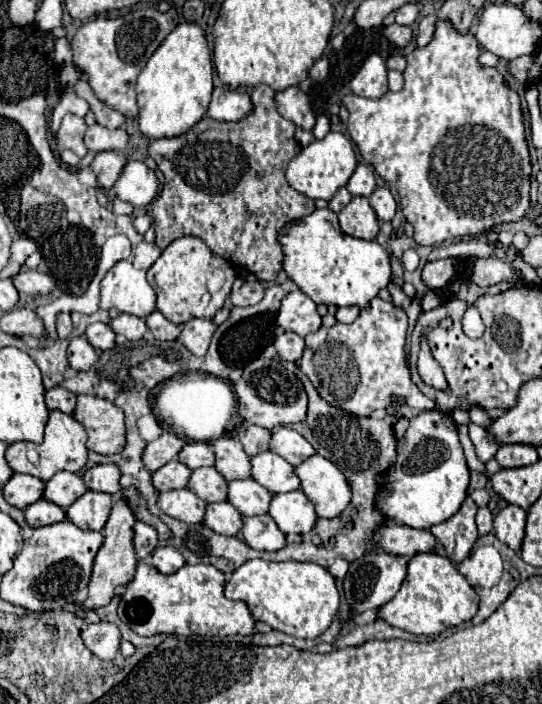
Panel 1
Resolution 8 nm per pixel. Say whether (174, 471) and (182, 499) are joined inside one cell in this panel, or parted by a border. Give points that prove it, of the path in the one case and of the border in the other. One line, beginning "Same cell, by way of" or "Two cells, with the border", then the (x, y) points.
Two cells, with the border (158, 493), (177, 491), (188, 487)

